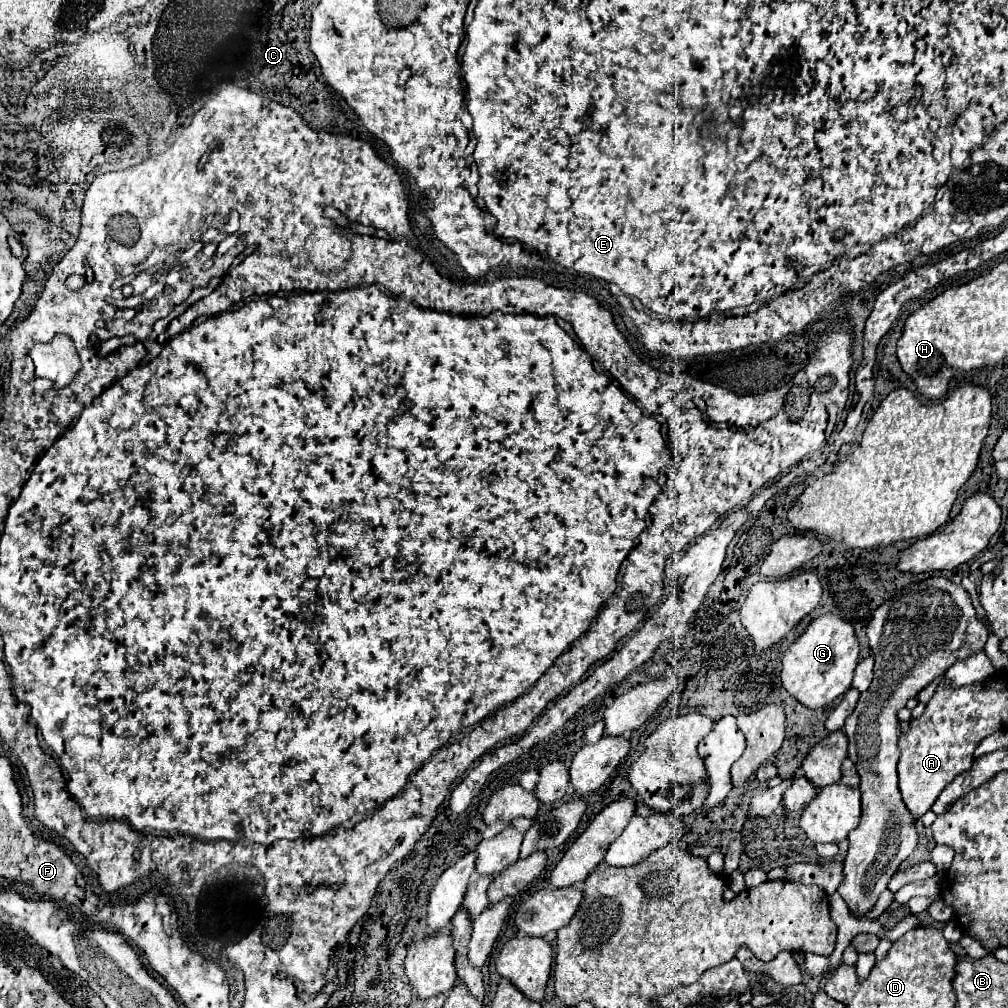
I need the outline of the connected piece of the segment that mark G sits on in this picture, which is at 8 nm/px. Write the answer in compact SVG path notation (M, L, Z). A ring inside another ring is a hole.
M835 614L815 618L783 654L781 682L785 690L807 708L823 708L845 694L859 662L859 640L849 622Z

